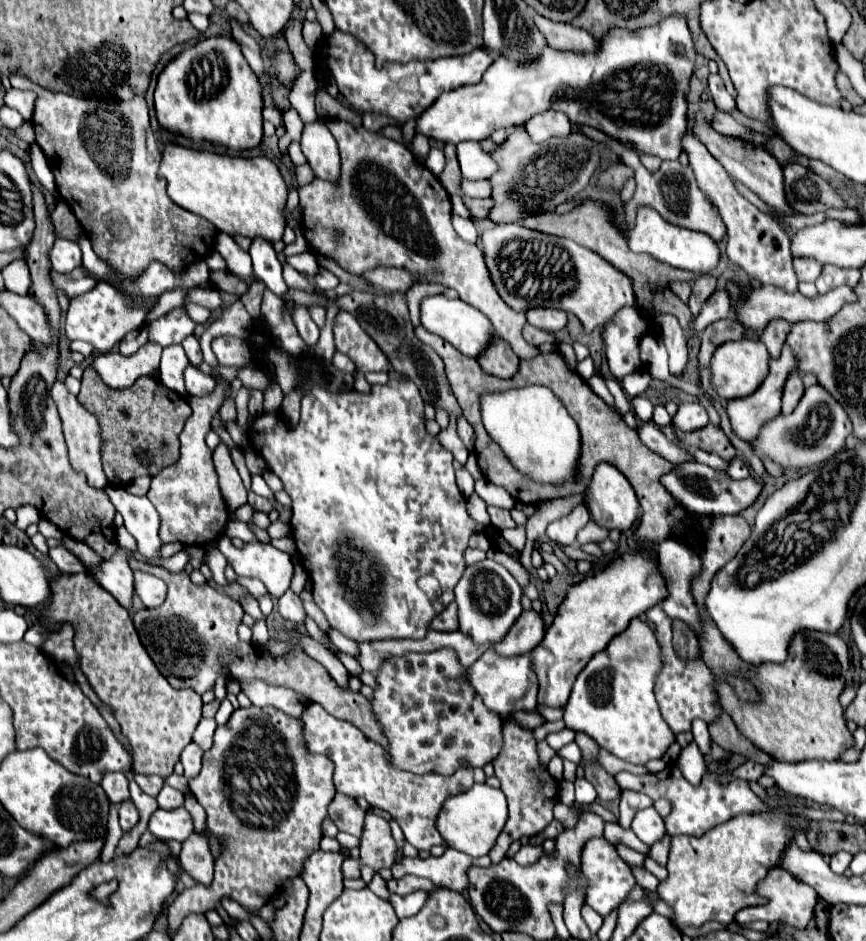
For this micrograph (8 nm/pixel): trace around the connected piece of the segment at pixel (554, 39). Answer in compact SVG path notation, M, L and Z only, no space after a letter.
M534 14L538 30L544 34L546 44L556 50L574 50L574 52L592 52L598 40L592 34L586 34L582 28L576 28L568 22L552 22L540 14Z

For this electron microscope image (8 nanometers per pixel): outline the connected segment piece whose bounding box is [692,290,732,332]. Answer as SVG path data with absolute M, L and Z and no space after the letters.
M716 290L704 304L702 312L698 318L694 318L694 332L702 332L708 324L716 322L716 320L722 320L722 318L728 318L730 314L730 294L728 290Z

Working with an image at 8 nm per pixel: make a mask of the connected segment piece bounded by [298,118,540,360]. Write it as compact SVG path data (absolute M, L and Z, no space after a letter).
M326 118L326 126L338 142L342 166L340 166L338 182L314 180L304 188L298 188L300 204L302 204L302 232L308 240L308 246L318 254L332 256L350 274L362 274L368 268L378 268L378 266L394 266L394 268L408 268L410 272L424 276L428 268L440 268L440 276L436 276L436 282L442 282L448 288L454 288L460 294L460 300L464 300L466 304L486 314L494 330L500 336L504 336L504 340L508 340L508 344L512 346L518 358L528 360L532 356L538 356L540 354L538 348L530 346L522 338L522 326L526 324L524 312L516 312L508 308L508 304L504 304L504 300L498 296L492 284L482 250L476 244L464 242L452 228L452 222L450 222L452 204L440 180L424 164L416 162L416 158L402 142L396 142L382 134L368 132L362 126L356 128L350 122L344 122L338 118Z

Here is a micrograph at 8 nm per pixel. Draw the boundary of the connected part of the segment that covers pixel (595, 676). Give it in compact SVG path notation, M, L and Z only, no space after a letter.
M634 618L630 626L614 636L604 652L596 654L586 668L578 674L572 694L568 698L568 704L564 706L564 724L566 728L574 732L588 734L600 748L608 750L616 758L622 758L632 764L646 764L648 760L662 758L668 746L676 740L668 724L664 724L656 698L654 698L654 678L660 670L660 646L656 644L652 628L642 622L640 618Z

